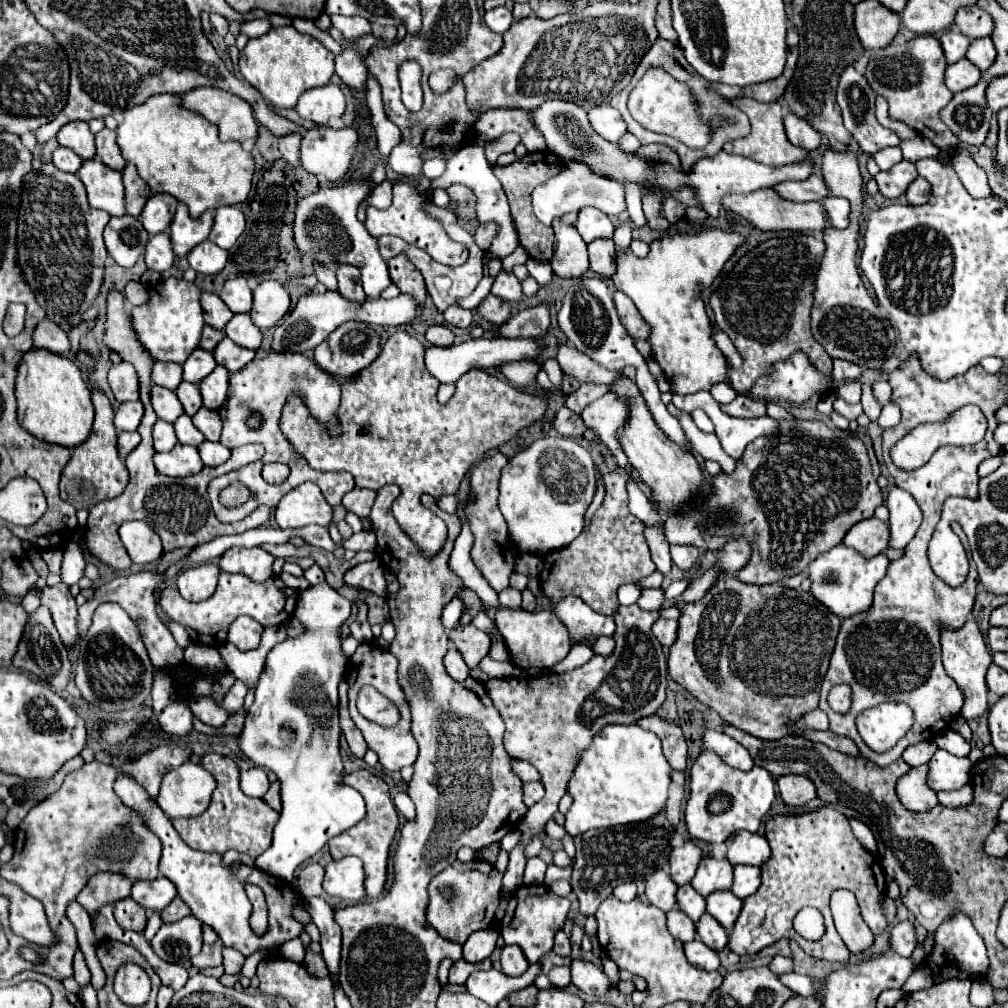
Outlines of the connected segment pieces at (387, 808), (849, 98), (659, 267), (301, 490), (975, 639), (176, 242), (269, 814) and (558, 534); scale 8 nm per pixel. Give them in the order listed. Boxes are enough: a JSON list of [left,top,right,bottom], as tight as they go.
[[329,770,399,900],[837,66,901,156],[611,228,747,394],[275,482,333,528],[941,620,991,720],[171,204,215,258],[173,752,279,860],[499,436,595,552]]

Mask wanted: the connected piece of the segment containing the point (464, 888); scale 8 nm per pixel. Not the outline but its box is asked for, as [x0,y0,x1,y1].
[427,858,501,944]

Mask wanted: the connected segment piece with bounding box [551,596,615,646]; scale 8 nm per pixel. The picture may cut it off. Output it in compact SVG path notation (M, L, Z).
M567 596L559 600L551 612L567 626L571 636L571 646L597 638L597 636L613 636L613 618L605 614L597 614L591 610L581 598Z

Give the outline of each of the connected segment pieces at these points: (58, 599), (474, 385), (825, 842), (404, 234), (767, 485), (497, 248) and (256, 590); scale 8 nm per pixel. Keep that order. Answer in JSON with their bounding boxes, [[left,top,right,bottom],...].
[[41,584,77,646],[281,332,549,556],[729,806,887,964],[365,180,467,266],[663,420,883,584],[437,138,519,258],[159,572,295,648]]

